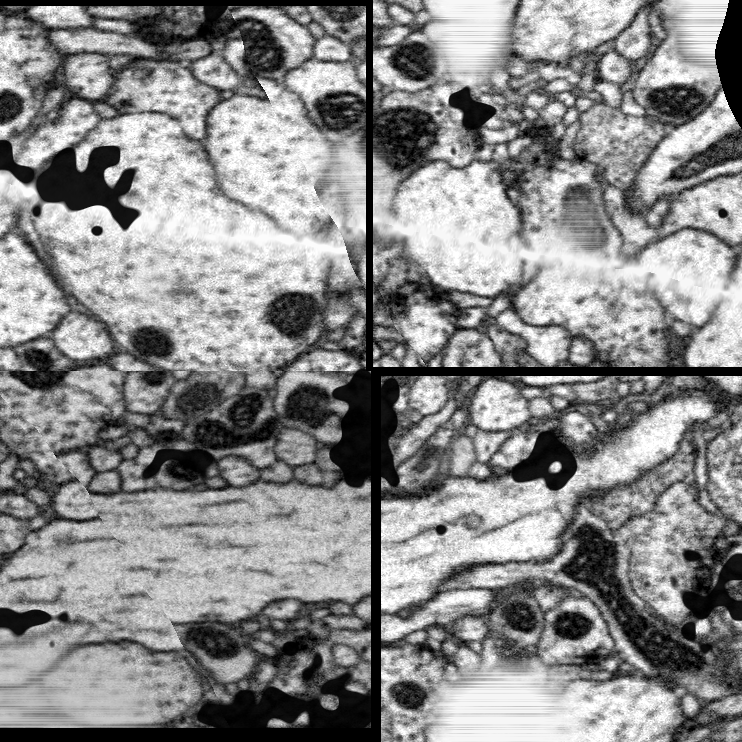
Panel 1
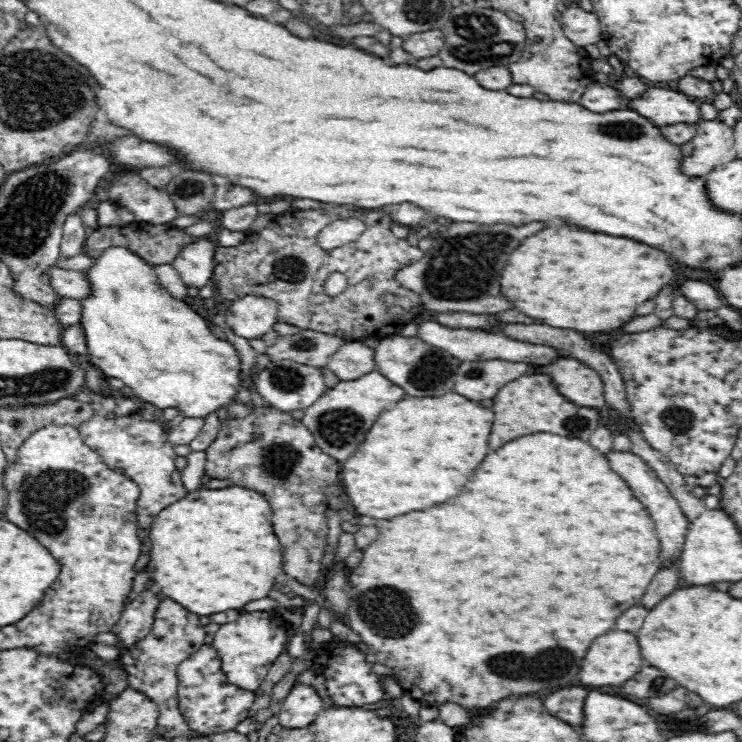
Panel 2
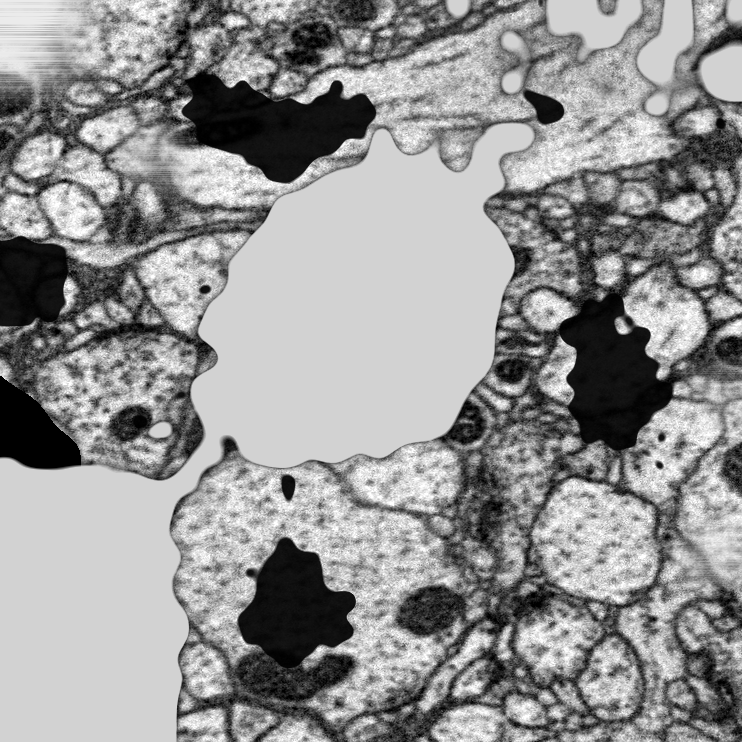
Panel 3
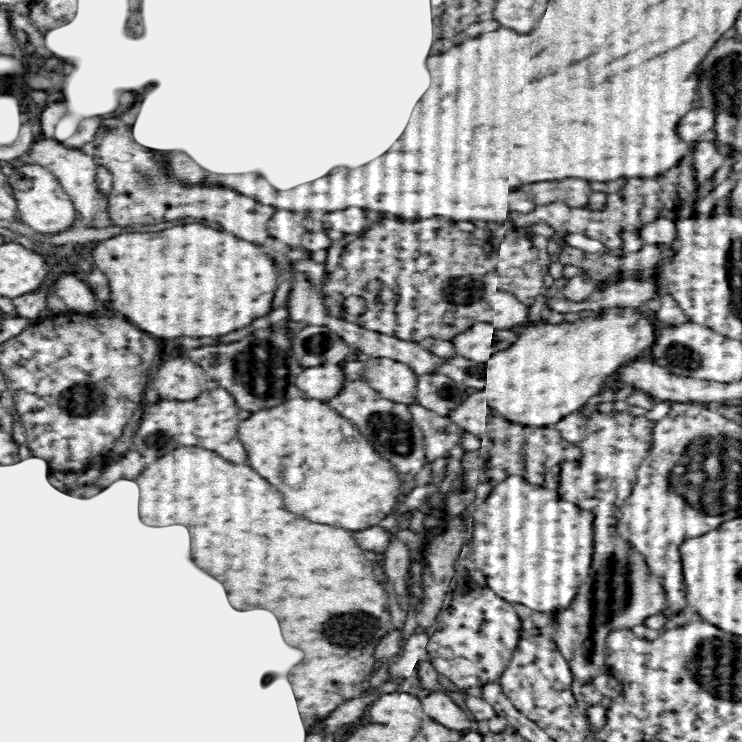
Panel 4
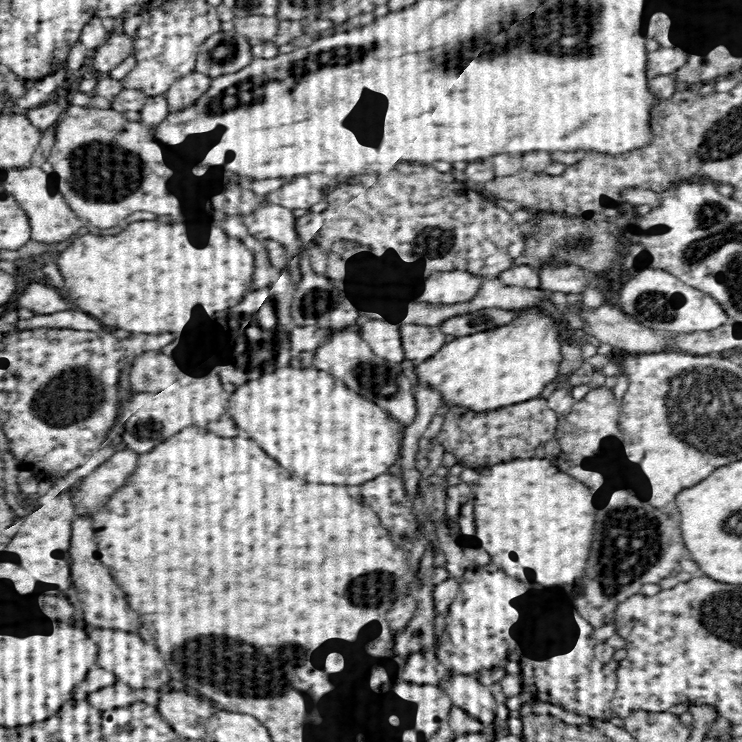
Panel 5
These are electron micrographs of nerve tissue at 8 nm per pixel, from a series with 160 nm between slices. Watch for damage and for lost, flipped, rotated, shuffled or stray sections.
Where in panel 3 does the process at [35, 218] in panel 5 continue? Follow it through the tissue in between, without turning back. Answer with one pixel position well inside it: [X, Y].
[79, 164]

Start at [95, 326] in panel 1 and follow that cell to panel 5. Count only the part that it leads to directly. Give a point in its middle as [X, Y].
[140, 665]

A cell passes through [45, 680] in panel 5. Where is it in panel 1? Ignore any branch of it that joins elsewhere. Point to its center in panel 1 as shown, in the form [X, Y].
[0, 296]

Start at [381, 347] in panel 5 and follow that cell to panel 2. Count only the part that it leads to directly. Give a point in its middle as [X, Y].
[353, 360]

